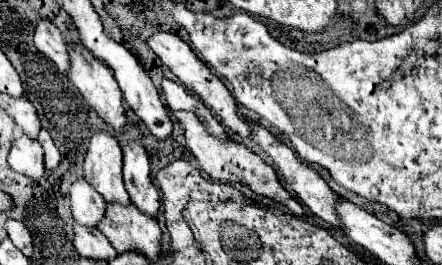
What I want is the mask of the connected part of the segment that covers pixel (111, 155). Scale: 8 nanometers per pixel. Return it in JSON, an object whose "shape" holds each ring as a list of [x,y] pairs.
{"shape":[[[95,133],[89,141],[85,157],[85,181],[107,201],[129,205],[129,195],[123,185],[123,153],[117,139],[109,133]]]}

